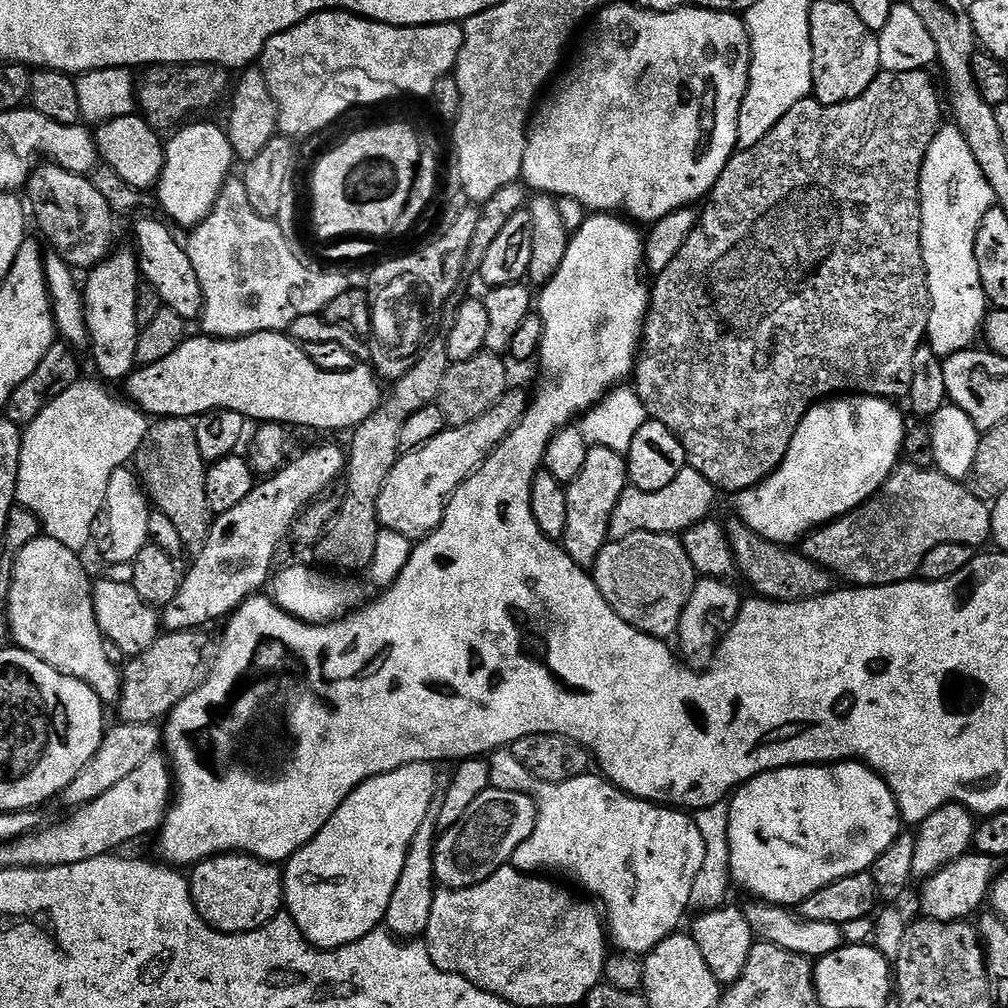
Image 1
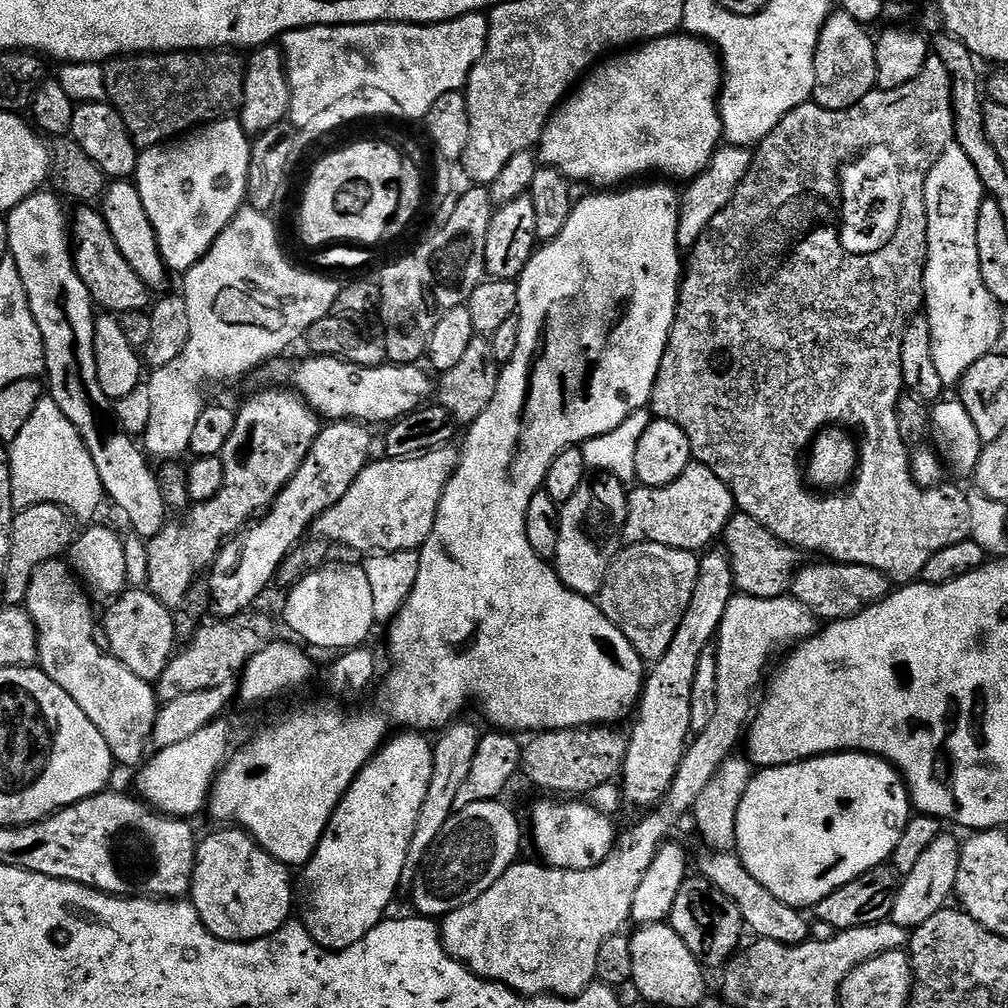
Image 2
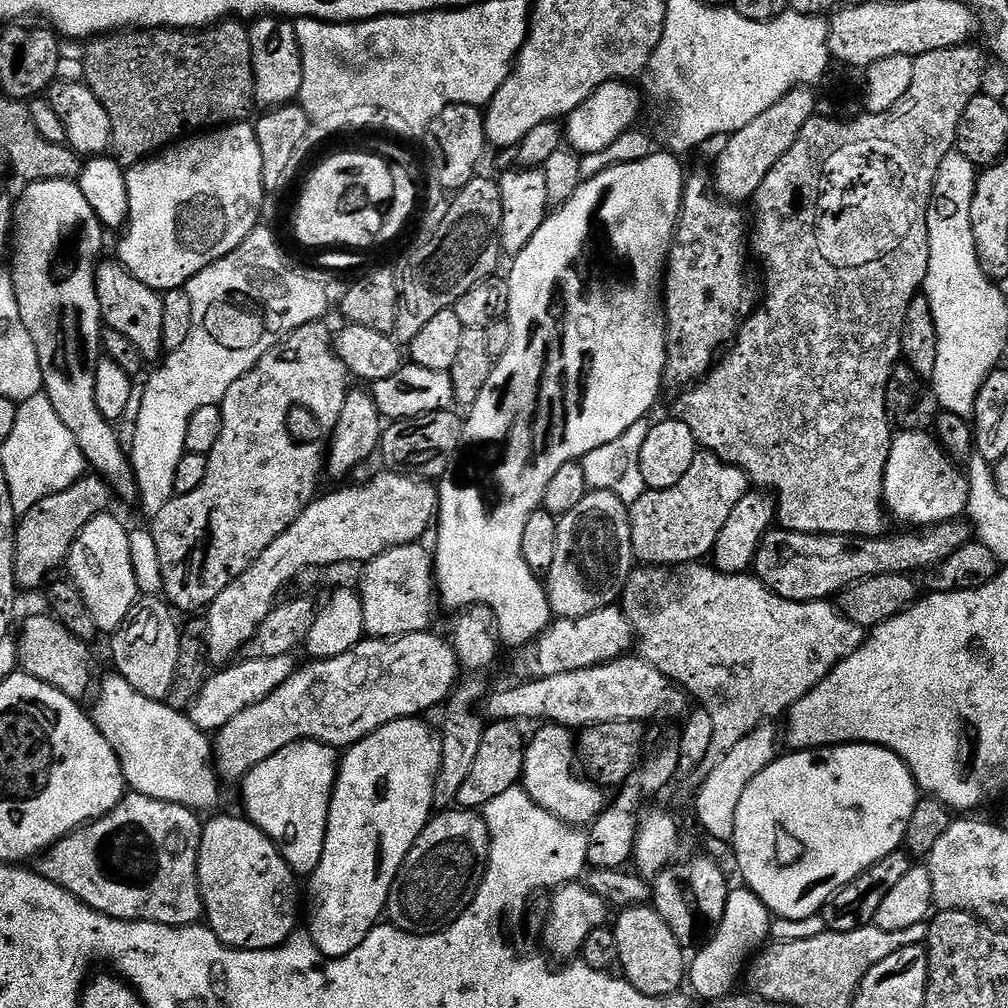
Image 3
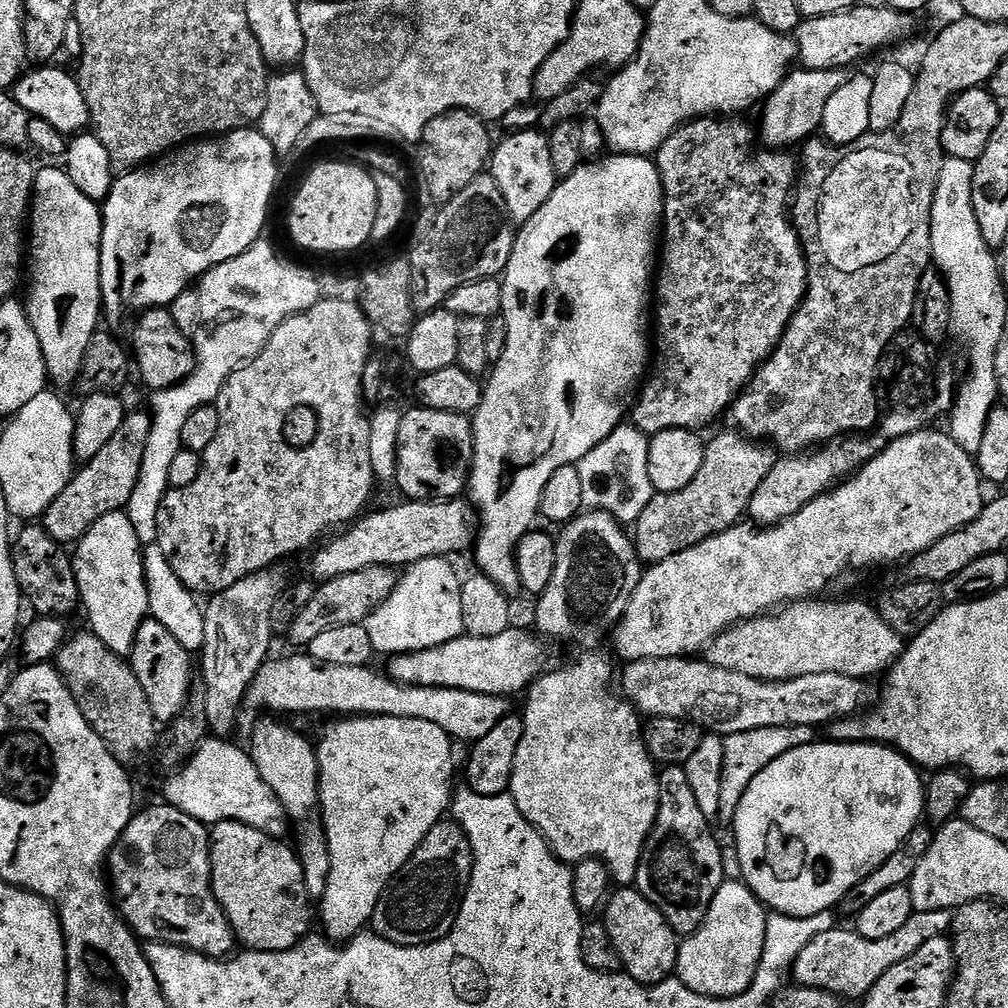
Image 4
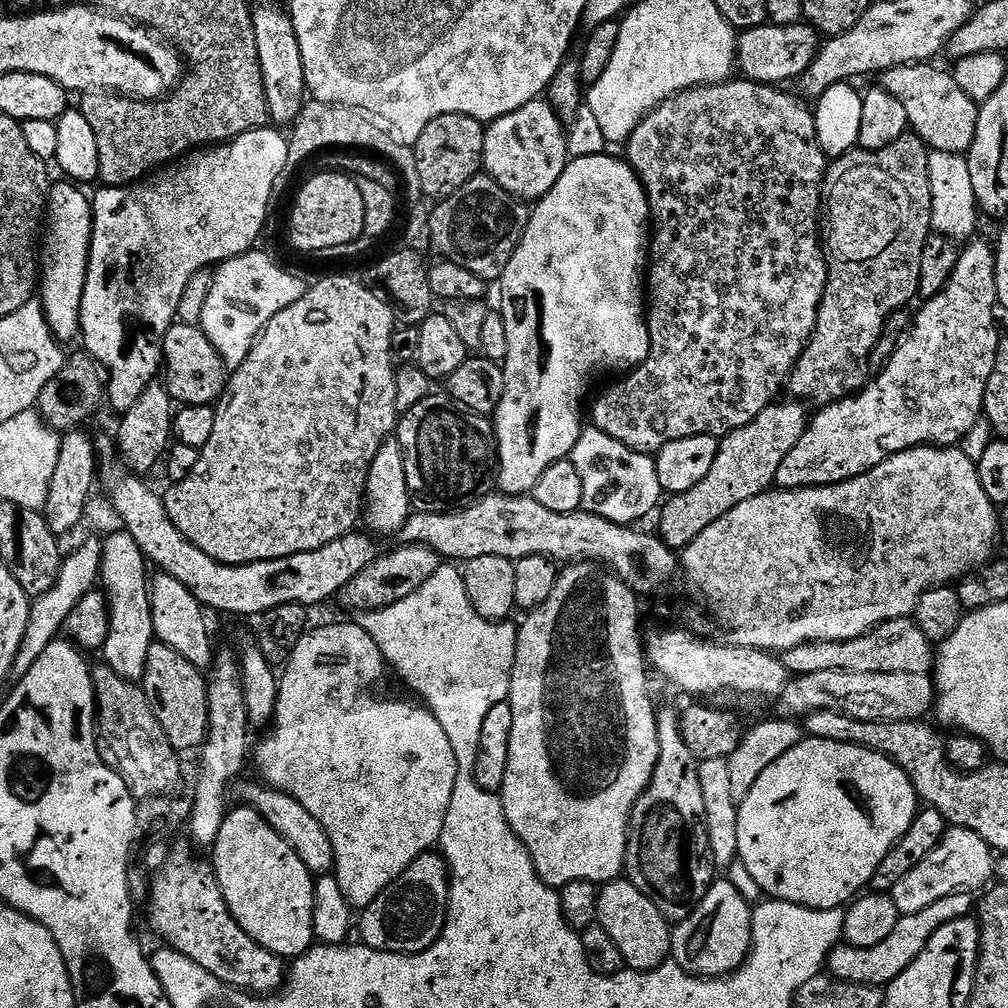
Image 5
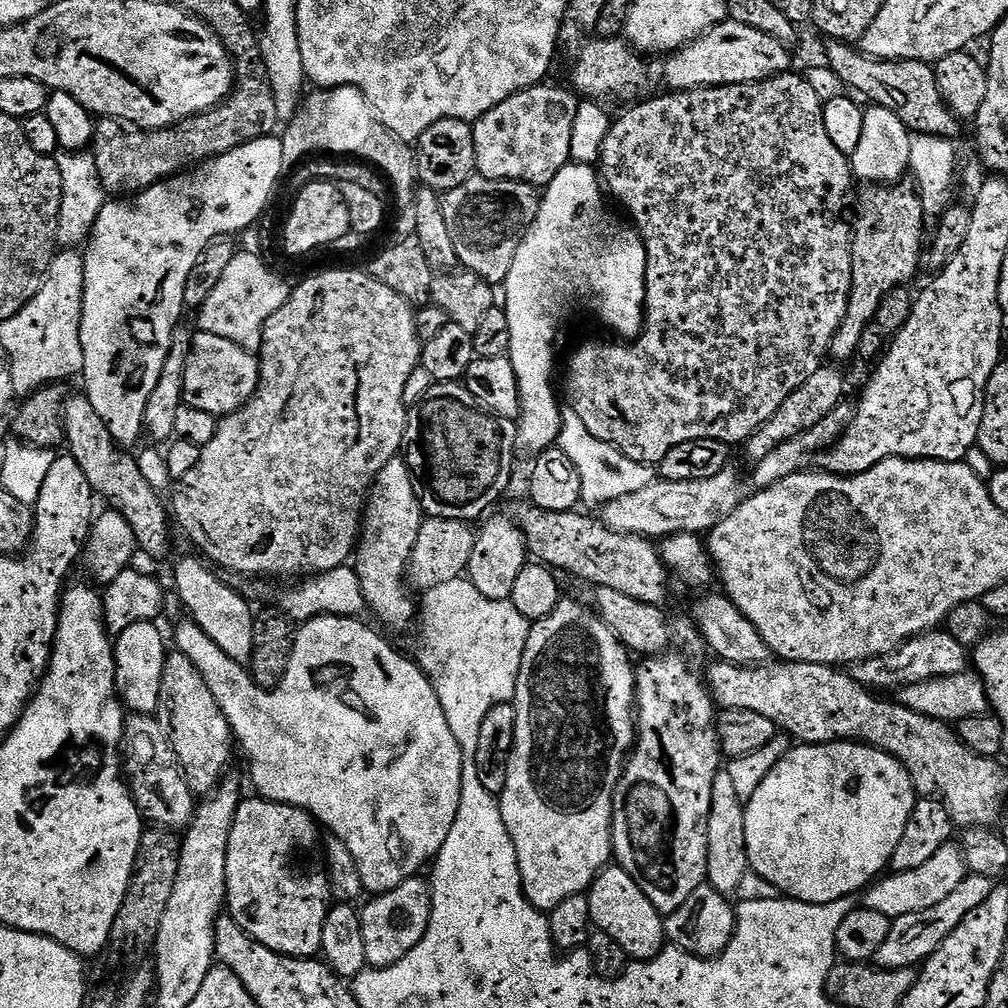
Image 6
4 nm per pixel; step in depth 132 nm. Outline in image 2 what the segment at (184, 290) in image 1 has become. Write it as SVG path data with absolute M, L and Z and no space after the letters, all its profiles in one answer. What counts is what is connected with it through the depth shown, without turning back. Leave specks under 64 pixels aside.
M131 179L112 180L102 197L102 211L106 226L110 226L110 234L114 234L114 242L118 242L122 258L130 262L134 274L138 274L138 278L142 278L142 282L150 290L162 287L170 279L170 273L164 265L150 214L146 214L146 206L142 206L142 194L138 194L135 183Z

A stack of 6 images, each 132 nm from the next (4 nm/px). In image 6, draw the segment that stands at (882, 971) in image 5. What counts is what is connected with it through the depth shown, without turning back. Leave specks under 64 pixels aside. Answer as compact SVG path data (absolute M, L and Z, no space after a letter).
M969 874L962 882L958 882L958 887L943 902L930 906L930 910L918 910L918 914L902 914L902 918L893 920L890 934L886 934L886 942L882 942L882 947L876 955L874 961L876 967L902 970L923 965L924 961L934 954L934 950L938 950L938 946L942 946L942 942L950 938L950 934L954 934L962 918L966 918L970 910L978 910L978 906L982 906L982 902L990 898L993 887L993 877Z

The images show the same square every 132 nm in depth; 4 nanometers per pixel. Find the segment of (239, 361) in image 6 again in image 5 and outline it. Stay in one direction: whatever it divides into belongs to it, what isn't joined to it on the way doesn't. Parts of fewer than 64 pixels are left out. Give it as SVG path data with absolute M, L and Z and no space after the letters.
M175 323L164 339L164 362L162 368L163 383L168 386L168 393L177 405L210 404L215 405L223 397L224 389L228 386L229 369L224 366L224 359L214 350L214 342L206 338L206 334L194 324Z

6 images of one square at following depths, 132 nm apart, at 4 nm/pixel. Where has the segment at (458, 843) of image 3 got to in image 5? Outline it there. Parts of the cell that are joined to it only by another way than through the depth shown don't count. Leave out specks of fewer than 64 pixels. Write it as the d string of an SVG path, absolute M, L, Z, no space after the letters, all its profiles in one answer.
M429 850L423 852L411 866L406 869L406 871L401 874L401 876L394 881L394 883L389 886L382 894L378 894L378 898L374 898L374 902L371 906L366 909L363 909L361 918L358 920L358 928L360 924L360 936L359 939L363 941L363 943L367 944L368 947L373 948L374 950L378 950L379 952L402 952L405 954L411 954L413 952L425 952L427 948L430 946L434 946L434 942L441 936L444 932L444 923L448 920L450 915L450 897L452 894L452 886L450 883L450 873L448 871L448 863L444 860L443 855L439 851Z

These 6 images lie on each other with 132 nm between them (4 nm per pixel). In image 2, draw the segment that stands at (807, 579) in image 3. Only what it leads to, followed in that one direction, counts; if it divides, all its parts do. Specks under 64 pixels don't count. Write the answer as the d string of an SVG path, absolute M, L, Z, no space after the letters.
M737 511L728 519L728 525L722 533L723 540L722 548L728 553L732 563L737 593L754 598L778 598L791 589L802 564L801 553L770 534L770 530L762 526L762 522L754 522L750 514Z

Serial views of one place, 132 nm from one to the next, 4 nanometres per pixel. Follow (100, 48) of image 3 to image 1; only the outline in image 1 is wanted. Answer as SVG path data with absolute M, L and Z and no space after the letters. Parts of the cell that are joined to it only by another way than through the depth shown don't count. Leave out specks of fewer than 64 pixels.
M154 64L151 65L143 75L144 74L145 76L142 78L139 77L138 80L136 102L144 119L147 120L152 128L157 130L165 130L164 128L168 127L168 129L171 129L173 126L179 125L181 122L195 117L192 116L195 112L204 112L207 108L214 107L223 96L225 99L230 92L229 69L222 68L218 64L182 64L179 66L173 66L171 64Z

